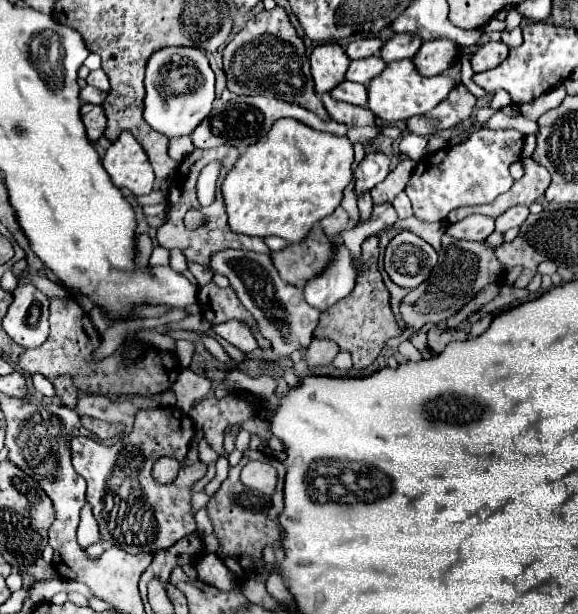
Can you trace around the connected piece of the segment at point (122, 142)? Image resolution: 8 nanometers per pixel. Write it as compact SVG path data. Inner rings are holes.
M121 132L121 136L107 148L103 168L109 172L117 188L127 188L135 196L149 194L155 186L155 174L149 158L129 132Z

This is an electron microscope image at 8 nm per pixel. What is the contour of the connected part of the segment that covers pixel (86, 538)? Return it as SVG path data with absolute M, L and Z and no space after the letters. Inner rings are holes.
M89 504L81 510L81 522L79 522L79 530L77 530L77 540L79 540L79 546L83 550L87 550L91 544L97 544L101 540L101 534L99 534L99 528L97 528L97 522L95 522L95 518L91 514Z

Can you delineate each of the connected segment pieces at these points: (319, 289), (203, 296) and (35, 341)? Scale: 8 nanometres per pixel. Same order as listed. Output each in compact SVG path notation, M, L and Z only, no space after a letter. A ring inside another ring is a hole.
M335 238L333 242L337 246L335 260L319 278L309 280L303 290L305 300L321 312L329 310L333 304L337 304L337 300L345 298L355 286L355 272L351 268L351 254L345 248L343 240Z
M209 282L205 284L201 290L199 290L199 306L203 310L203 316L209 320L209 322L229 322L229 320L239 320L243 324L247 324L253 330L255 326L255 320L249 318L247 310L243 310L241 302L237 300L233 288L228 286L226 288L220 288L215 282Z
M21 284L13 290L13 302L3 318L7 336L23 348L37 348L49 334L49 298L33 284Z

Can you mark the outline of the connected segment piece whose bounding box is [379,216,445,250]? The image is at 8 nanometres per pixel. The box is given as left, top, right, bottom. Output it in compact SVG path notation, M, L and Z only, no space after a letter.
M411 216L411 218L407 218L407 220L397 220L393 226L381 230L379 236L385 234L387 230L411 230L413 234L421 236L423 240L427 240L427 242L429 242L433 248L437 248L437 250L441 248L441 236L443 236L443 232L445 232L445 228L443 228L439 222L429 224L429 222L417 220L415 216Z

